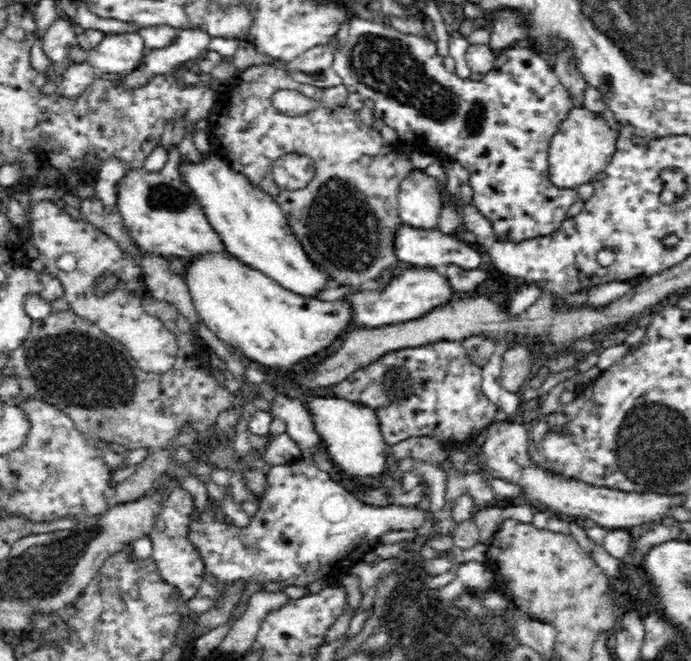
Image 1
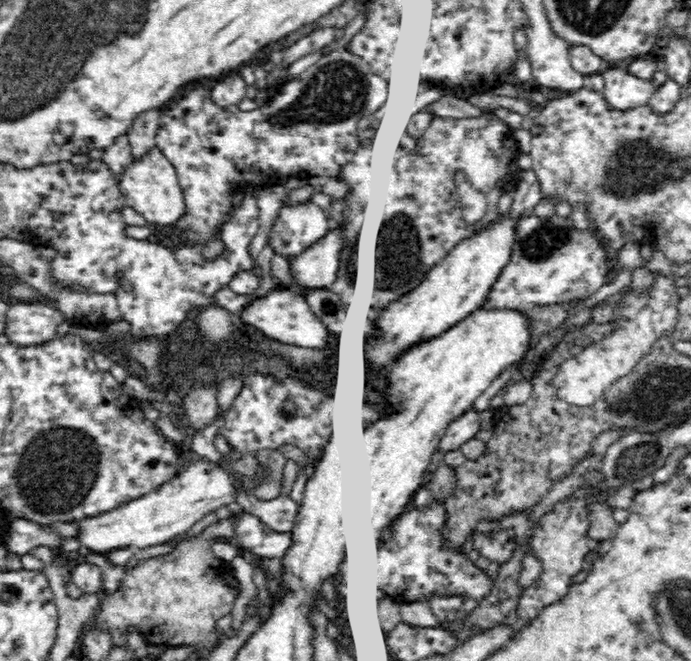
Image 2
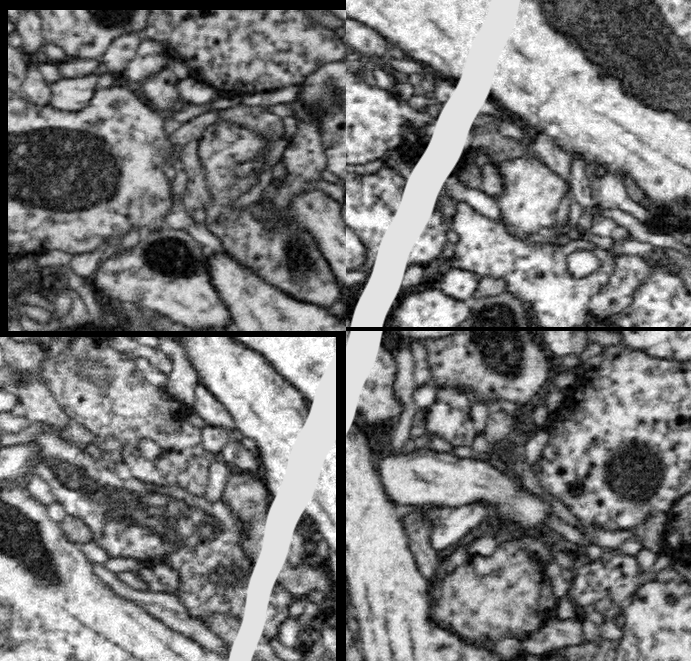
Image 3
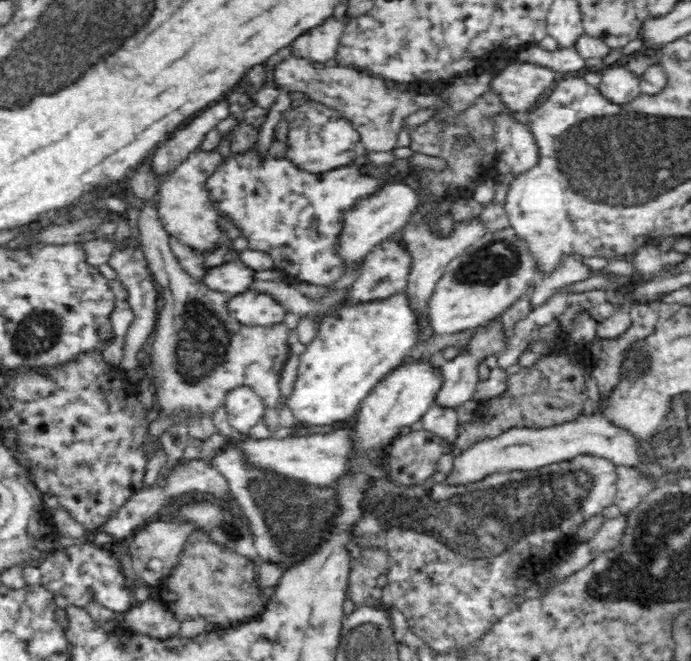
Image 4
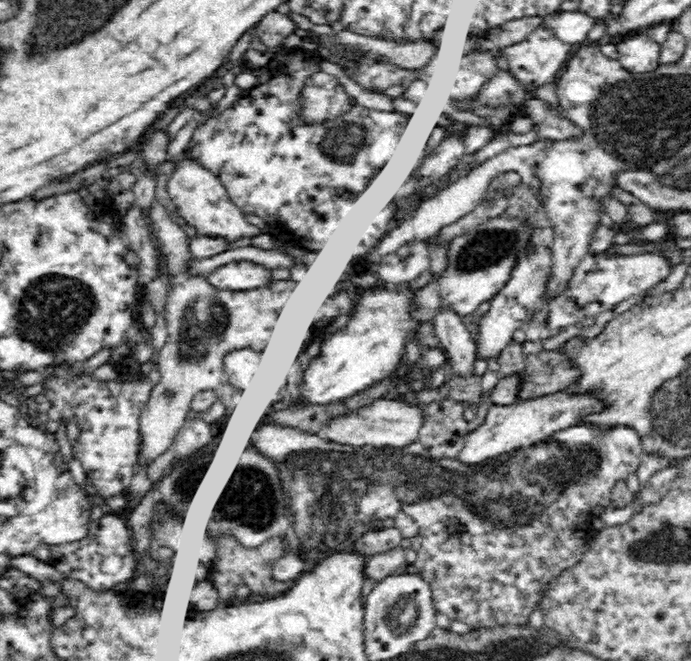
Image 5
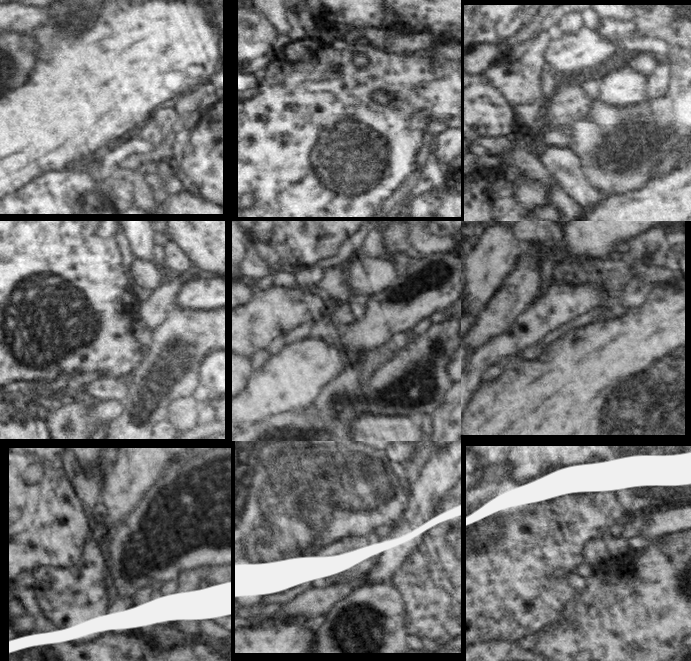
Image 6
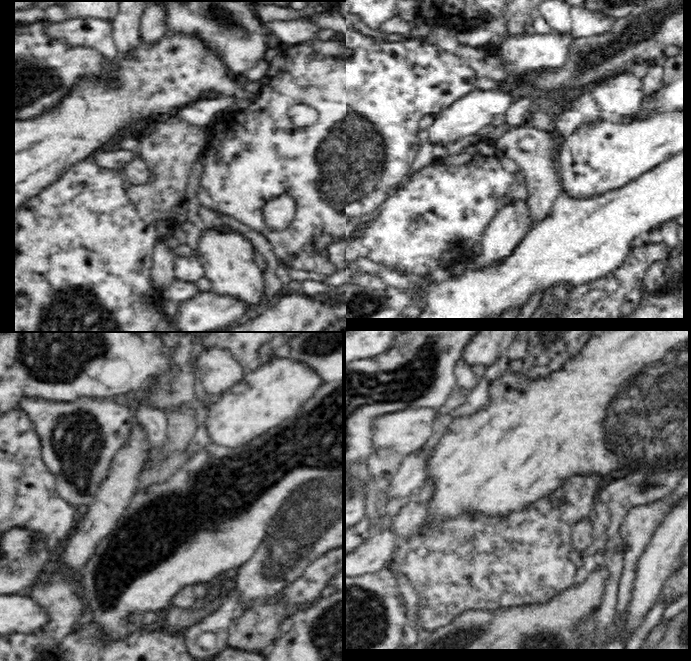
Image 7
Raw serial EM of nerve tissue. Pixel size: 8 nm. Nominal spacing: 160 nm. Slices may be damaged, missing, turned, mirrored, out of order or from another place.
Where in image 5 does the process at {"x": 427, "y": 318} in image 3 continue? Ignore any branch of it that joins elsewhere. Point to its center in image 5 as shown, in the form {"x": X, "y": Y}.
{"x": 235, "y": 276}

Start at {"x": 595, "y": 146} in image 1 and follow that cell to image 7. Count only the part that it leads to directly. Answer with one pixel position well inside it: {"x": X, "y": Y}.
{"x": 228, "y": 261}

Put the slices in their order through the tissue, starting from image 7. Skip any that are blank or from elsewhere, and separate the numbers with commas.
7, 6, 5, 4, 3, 2, 1

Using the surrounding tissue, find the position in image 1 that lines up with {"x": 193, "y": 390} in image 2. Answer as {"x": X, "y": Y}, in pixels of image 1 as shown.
{"x": 525, "y": 360}

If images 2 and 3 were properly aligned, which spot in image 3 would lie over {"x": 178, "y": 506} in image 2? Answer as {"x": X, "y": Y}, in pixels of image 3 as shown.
{"x": 512, "y": 512}

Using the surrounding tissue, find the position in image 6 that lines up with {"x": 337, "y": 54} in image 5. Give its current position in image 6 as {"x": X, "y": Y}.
{"x": 342, "y": 73}

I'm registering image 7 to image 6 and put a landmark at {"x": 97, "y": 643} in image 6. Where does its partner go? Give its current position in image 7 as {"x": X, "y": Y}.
{"x": 83, "y": 632}

